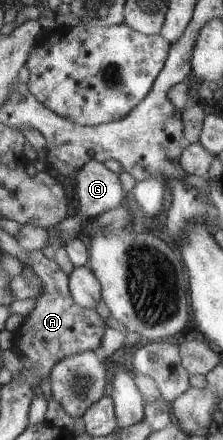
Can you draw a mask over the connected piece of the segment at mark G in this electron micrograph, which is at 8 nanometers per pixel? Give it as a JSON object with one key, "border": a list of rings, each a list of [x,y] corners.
{"border":[[[88,160],[76,172],[74,179],[82,221],[121,206],[125,192],[118,174],[108,170],[102,162]]]}

